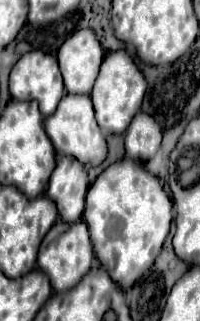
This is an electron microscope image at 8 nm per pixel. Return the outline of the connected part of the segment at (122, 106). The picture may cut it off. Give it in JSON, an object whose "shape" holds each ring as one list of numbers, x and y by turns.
{"shape":[[125,50,109,52,101,64,99,78,95,82,95,88,91,92,91,100,95,106,95,120,97,124,109,132,109,134,123,134,127,126,131,124,133,116,139,112,143,96,145,96,147,84,139,68,133,64,131,56]]}

